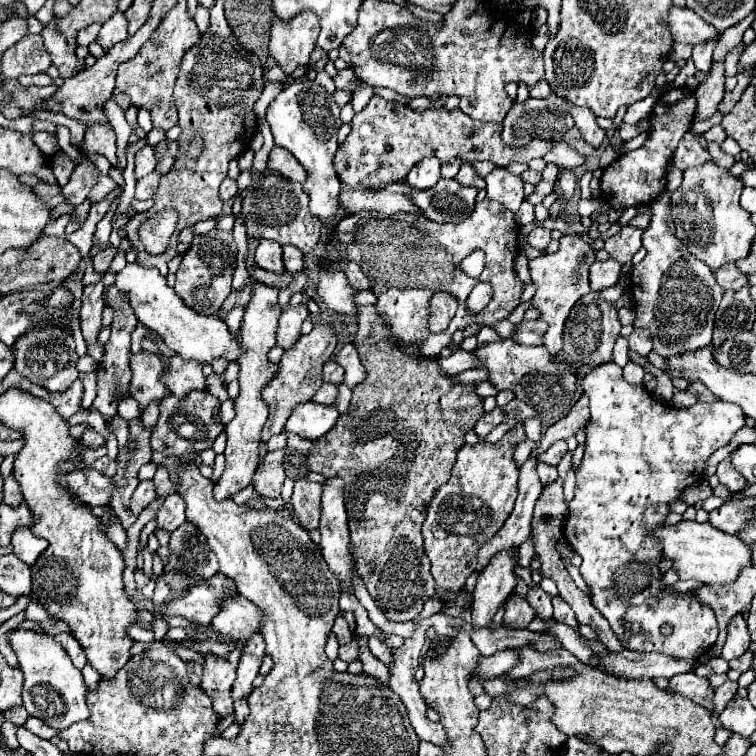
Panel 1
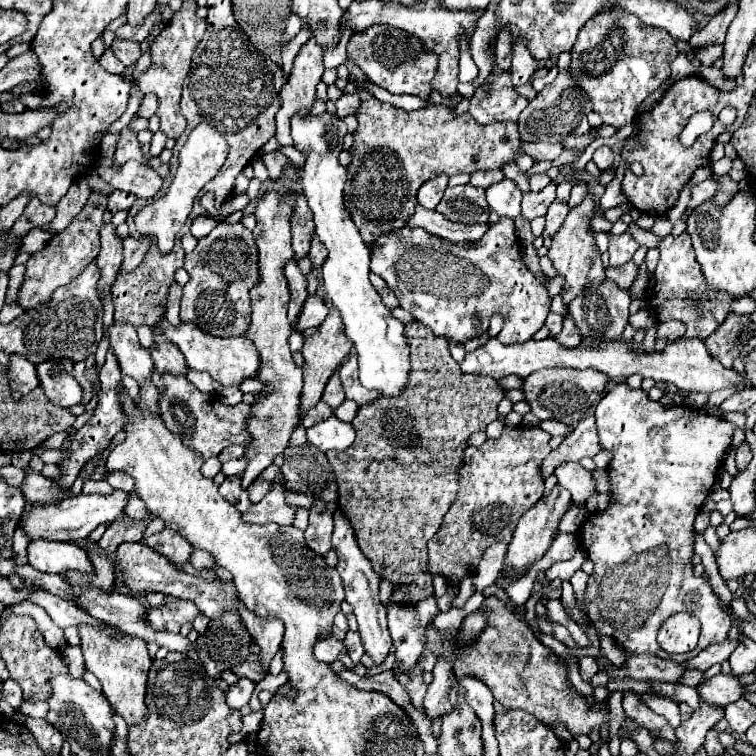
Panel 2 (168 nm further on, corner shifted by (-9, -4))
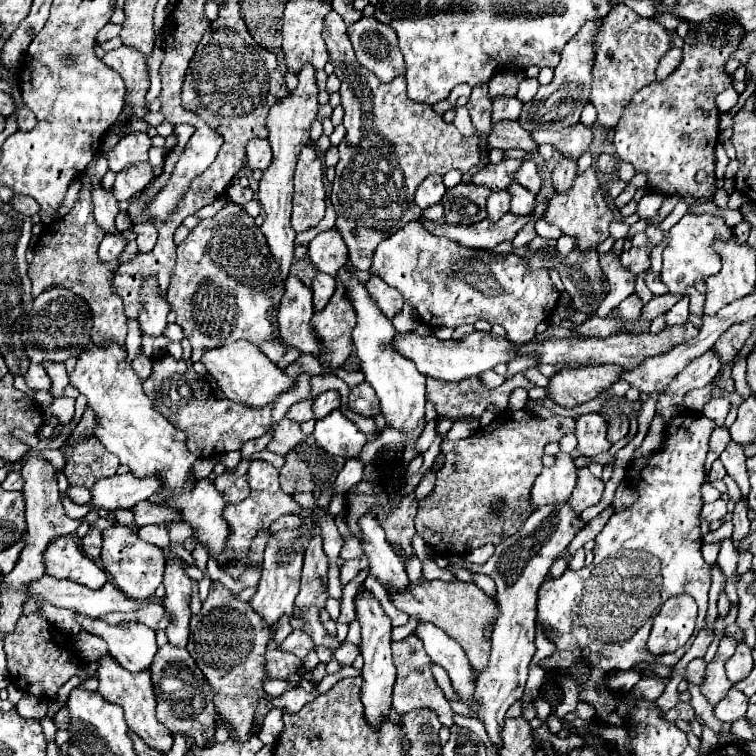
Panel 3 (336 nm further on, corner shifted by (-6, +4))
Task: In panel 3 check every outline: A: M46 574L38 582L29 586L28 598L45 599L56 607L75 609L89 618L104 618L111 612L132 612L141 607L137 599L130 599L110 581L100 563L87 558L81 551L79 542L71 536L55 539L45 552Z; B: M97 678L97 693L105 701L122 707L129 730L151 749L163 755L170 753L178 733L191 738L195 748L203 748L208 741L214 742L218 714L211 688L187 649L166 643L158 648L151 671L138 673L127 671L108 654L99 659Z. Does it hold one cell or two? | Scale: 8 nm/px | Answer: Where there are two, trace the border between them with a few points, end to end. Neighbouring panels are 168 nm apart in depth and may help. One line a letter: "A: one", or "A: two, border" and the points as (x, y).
A: two, border (46, 574), (55, 578), (68, 578), (90, 589), (100, 589), (109, 581)
B: two, border (149, 672), (156, 700), (156, 718), (173, 736)

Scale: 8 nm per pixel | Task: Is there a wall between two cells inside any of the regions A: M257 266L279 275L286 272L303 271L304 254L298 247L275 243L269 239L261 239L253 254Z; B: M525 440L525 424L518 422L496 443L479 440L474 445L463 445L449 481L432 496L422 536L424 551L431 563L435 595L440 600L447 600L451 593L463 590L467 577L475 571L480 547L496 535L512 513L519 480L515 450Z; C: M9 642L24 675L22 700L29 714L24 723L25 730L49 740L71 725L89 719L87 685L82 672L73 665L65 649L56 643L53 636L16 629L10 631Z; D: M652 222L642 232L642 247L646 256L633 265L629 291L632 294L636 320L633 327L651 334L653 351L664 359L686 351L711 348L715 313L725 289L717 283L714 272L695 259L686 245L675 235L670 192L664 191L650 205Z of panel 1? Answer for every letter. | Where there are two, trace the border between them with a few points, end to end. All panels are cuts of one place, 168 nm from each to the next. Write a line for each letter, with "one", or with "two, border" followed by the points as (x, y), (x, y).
A: two, border (283, 246), (282, 262), (283, 267), (287, 271)
B: one
C: two, border (29, 716), (36, 716), (47, 726), (58, 732)
D: one

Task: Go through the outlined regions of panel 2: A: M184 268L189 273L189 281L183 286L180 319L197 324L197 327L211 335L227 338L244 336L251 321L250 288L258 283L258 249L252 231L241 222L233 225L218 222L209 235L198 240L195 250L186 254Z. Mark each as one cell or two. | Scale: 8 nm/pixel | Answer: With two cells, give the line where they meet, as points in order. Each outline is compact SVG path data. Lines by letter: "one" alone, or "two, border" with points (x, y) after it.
A: one

